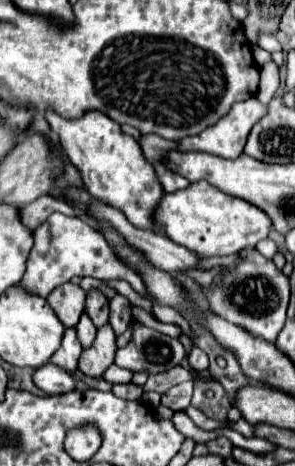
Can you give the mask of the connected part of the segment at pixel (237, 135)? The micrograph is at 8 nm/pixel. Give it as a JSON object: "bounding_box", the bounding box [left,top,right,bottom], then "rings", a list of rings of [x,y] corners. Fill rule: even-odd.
{"bounding_box":[178,98,268,160],"rings":[[[256,98],[236,102],[224,118],[206,128],[198,136],[178,140],[178,152],[208,152],[226,160],[234,160],[244,152],[252,126],[266,114],[268,106]]]}

